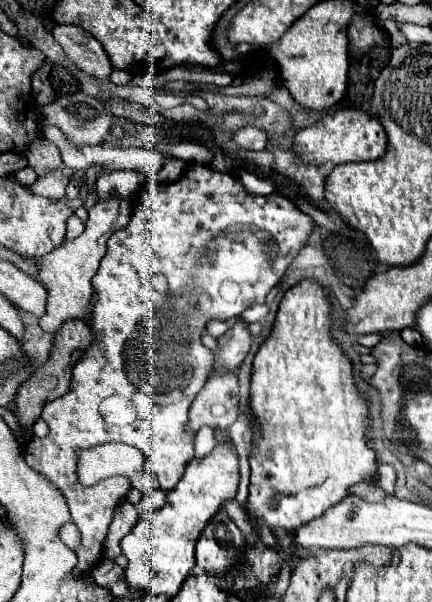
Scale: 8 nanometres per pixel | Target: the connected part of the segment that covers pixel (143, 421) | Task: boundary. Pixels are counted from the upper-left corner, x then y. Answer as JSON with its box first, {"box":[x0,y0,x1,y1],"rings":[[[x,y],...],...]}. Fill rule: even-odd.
{"box":[25,164,313,574],"rings":[[[189,164],[185,174],[175,182],[147,184],[141,200],[133,206],[127,228],[107,240],[107,254],[91,280],[95,288],[91,314],[93,342],[71,370],[69,392],[47,402],[41,412],[49,434],[25,444],[27,464],[45,474],[63,492],[71,520],[81,532],[81,548],[75,550],[79,564],[73,574],[85,574],[99,562],[109,524],[113,522],[113,510],[129,492],[129,480],[123,476],[111,476],[93,486],[83,486],[77,480],[77,450],[105,442],[135,446],[145,456],[145,470],[157,474],[163,490],[171,488],[183,476],[183,464],[195,456],[195,434],[189,430],[187,412],[195,394],[213,372],[213,352],[201,344],[207,322],[235,318],[251,304],[265,302],[269,290],[283,278],[299,250],[307,244],[311,230],[313,220],[287,196],[279,192],[255,196],[245,190],[233,172],[217,172],[203,164]],[[157,272],[169,280],[167,296],[159,296],[151,286],[149,278]]]}

